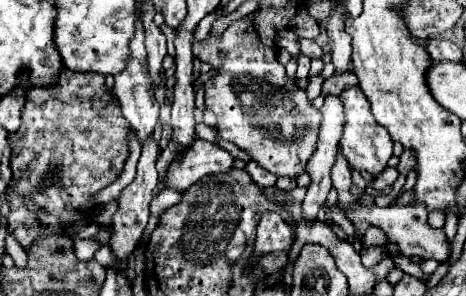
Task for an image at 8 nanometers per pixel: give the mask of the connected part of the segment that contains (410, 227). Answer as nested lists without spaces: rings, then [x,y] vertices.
[[[338,202],[336,206],[346,214],[346,218],[354,224],[354,228],[358,230],[360,236],[366,234],[368,228],[380,228],[386,234],[386,240],[398,246],[398,252],[402,256],[420,256],[422,260],[426,258],[434,258],[438,262],[444,262],[450,254],[450,244],[446,240],[444,230],[434,230],[428,226],[426,222],[426,208],[420,206],[386,206],[386,208],[378,208],[374,204],[366,206],[366,204],[354,204],[348,208],[342,208]]]

